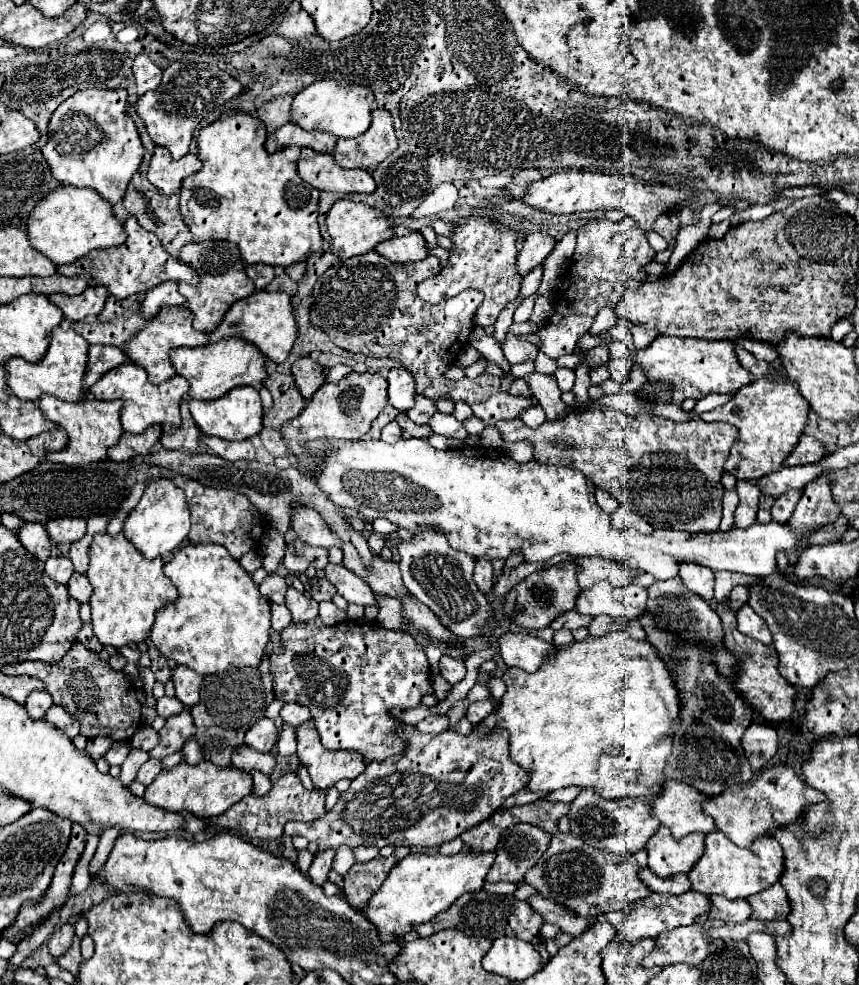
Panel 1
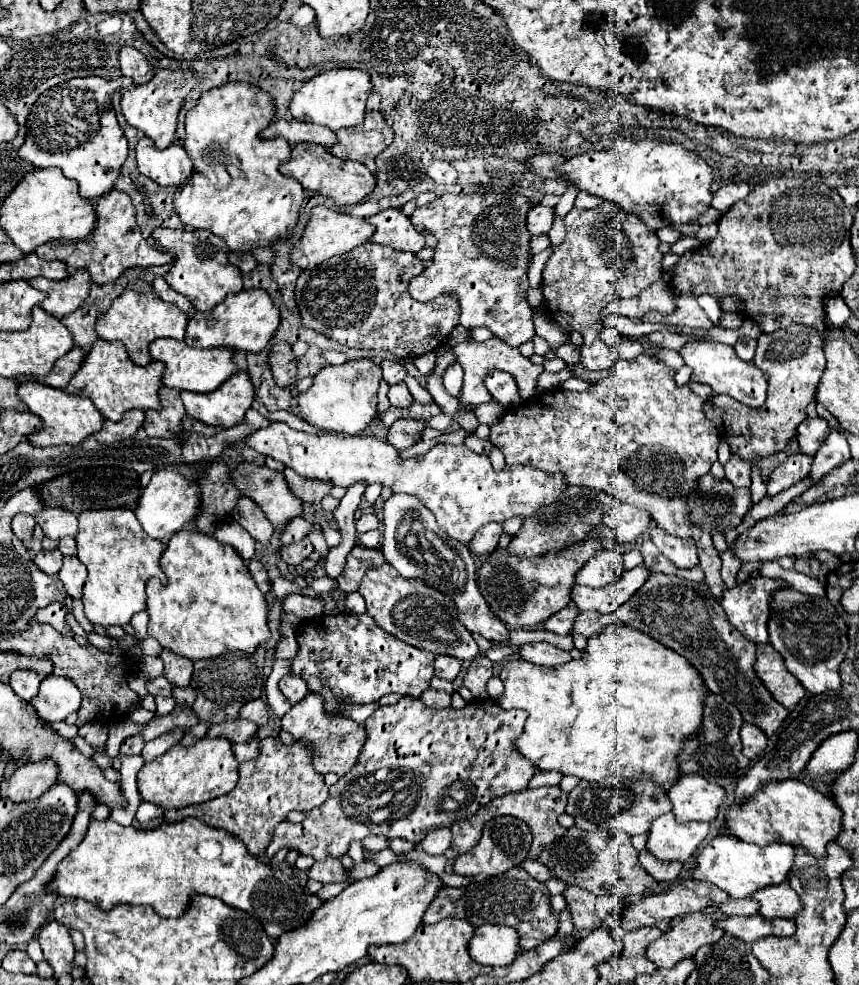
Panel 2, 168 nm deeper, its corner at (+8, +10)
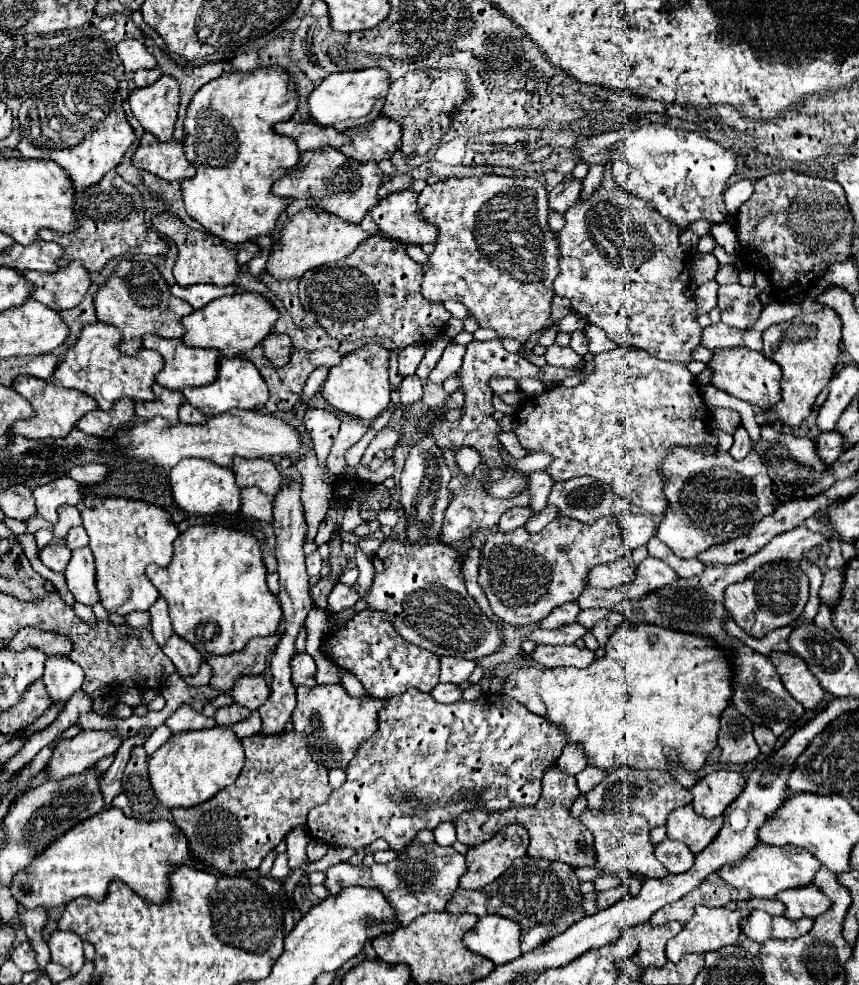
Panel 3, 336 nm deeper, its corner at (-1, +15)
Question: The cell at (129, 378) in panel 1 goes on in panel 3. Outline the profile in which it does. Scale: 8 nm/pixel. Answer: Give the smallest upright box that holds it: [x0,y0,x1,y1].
[51,324,163,410]

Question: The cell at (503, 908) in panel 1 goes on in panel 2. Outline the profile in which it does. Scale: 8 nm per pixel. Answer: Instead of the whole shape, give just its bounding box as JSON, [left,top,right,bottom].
[424,867,558,951]

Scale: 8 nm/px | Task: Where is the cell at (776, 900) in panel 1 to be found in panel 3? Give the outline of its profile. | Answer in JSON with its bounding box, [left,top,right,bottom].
[777,886,831,920]

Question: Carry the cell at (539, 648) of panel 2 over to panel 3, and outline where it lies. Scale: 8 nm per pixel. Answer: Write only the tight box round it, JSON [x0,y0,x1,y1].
[531,646,595,668]

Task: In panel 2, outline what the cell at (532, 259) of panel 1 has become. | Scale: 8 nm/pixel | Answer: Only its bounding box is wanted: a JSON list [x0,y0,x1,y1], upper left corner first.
[528,203,554,235]

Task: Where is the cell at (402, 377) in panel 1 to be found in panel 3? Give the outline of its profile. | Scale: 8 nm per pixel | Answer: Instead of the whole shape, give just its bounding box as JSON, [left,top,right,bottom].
[399,344,425,376]

